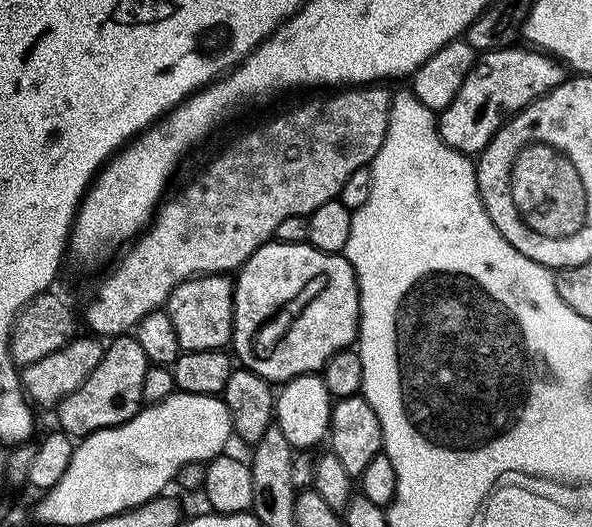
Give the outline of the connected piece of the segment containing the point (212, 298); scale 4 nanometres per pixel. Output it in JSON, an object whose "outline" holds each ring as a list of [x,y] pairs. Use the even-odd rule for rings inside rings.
{"outline":[[[204,273],[201,277],[191,277],[174,287],[166,302],[166,312],[177,332],[181,350],[224,349],[231,342],[233,288],[233,278],[223,273]]]}

